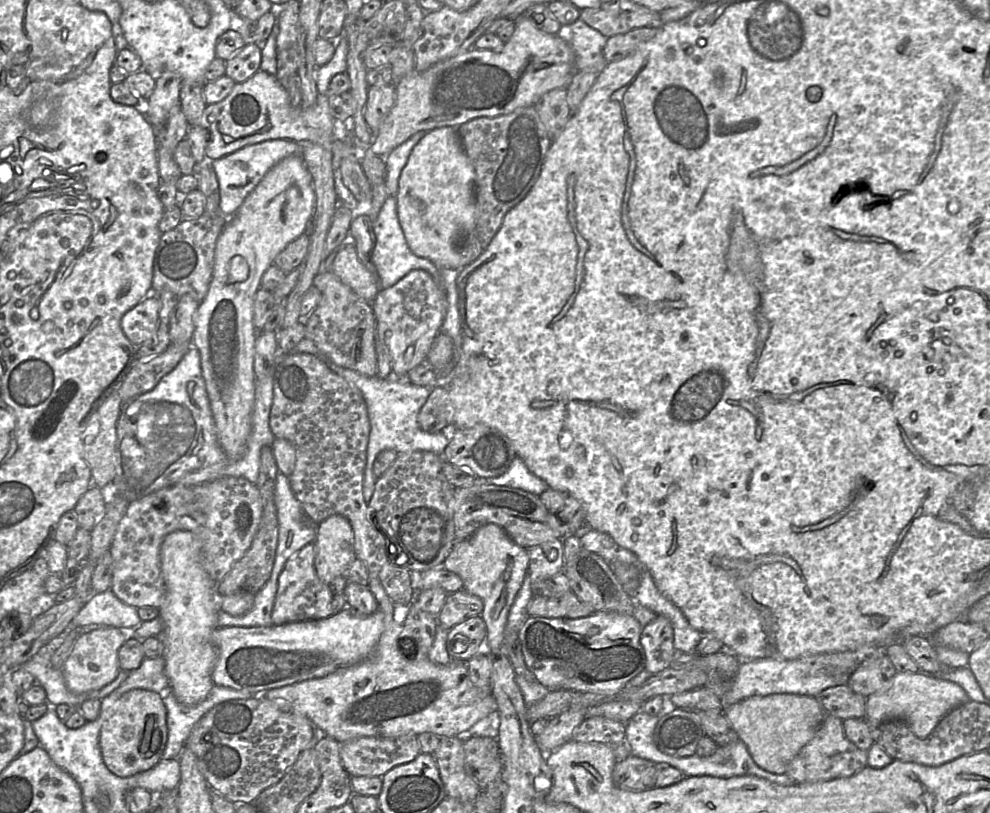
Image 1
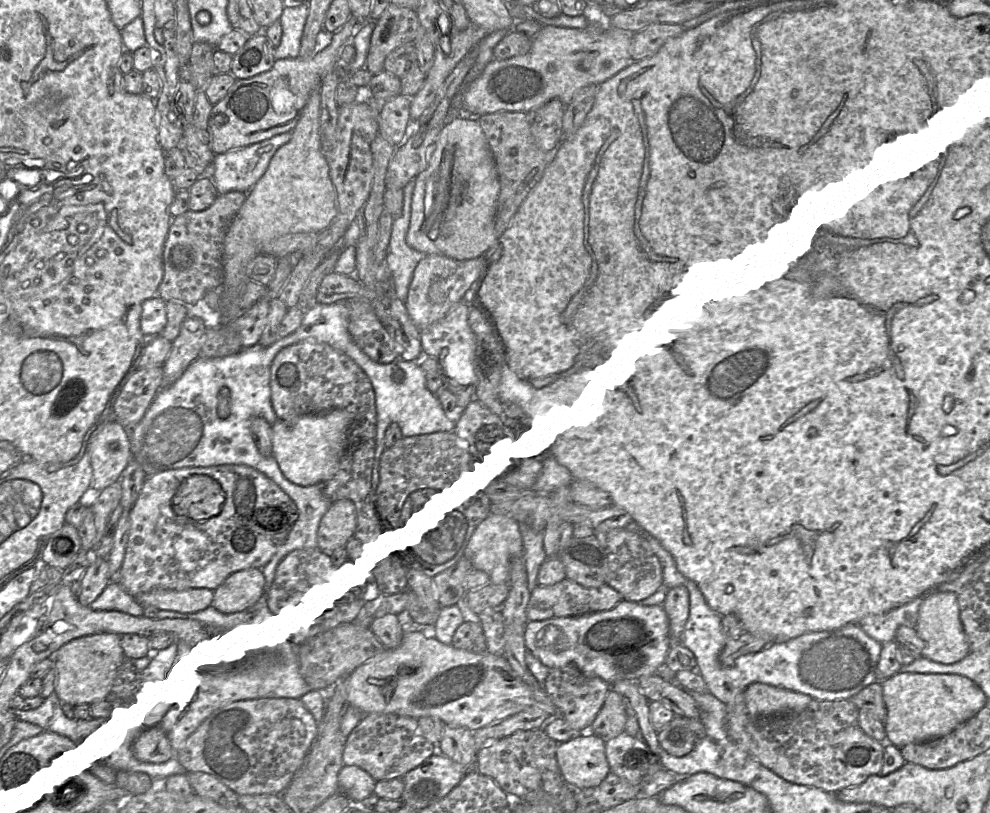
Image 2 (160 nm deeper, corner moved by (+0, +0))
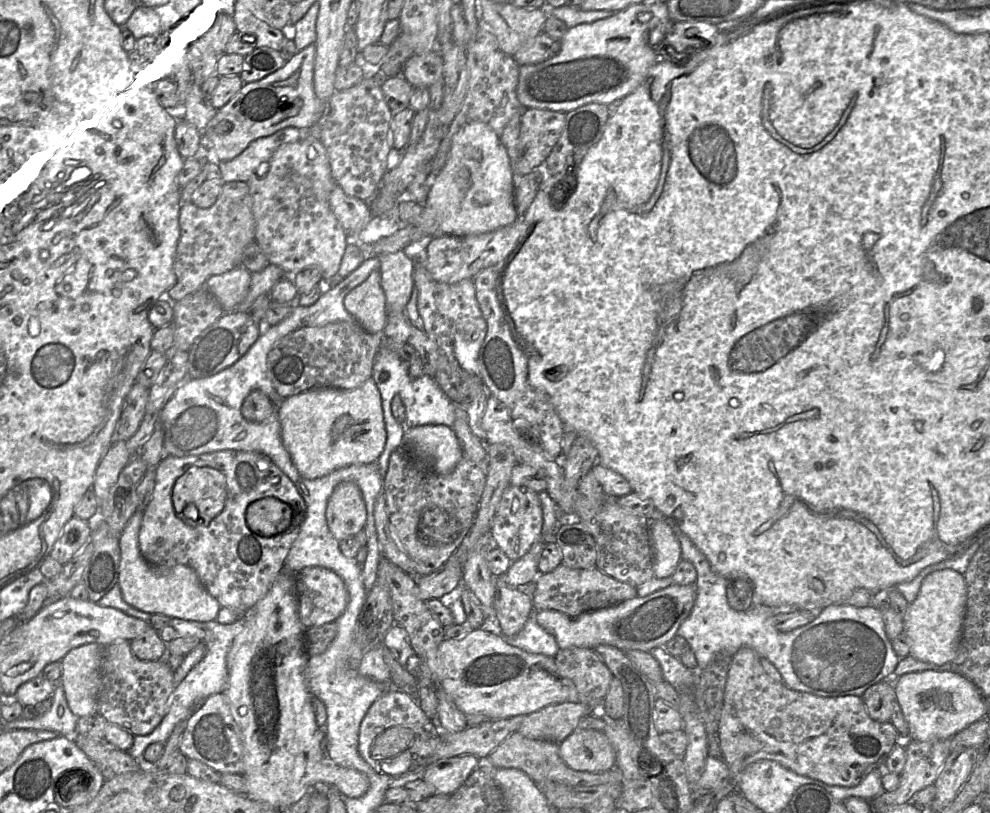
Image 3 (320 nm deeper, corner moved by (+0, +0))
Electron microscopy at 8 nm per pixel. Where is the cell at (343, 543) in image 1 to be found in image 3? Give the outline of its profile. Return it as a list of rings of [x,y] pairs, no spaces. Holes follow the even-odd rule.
[[[343,481],[335,487],[328,501],[326,519],[329,530],[339,542],[365,528],[367,509],[355,482]]]

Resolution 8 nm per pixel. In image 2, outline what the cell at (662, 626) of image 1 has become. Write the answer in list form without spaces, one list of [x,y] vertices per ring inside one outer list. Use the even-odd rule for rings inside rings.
[[[675,586],[666,590],[662,604],[669,619],[671,644],[679,641],[689,614],[689,593],[685,586]]]

